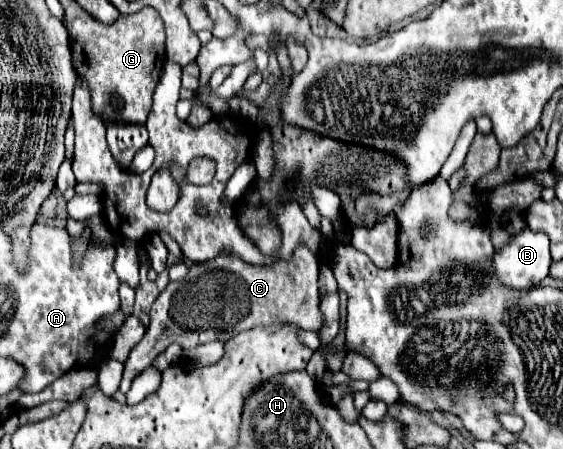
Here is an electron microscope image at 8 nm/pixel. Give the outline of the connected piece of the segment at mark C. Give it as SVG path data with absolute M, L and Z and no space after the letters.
M300 243L288 261L276 259L272 265L252 265L232 253L192 265L182 281L168 283L150 311L150 325L144 339L130 351L124 365L120 391L128 393L132 379L152 365L152 359L170 343L194 349L208 341L228 341L256 325L292 323L306 331L320 331L324 317L320 313L318 257Z

